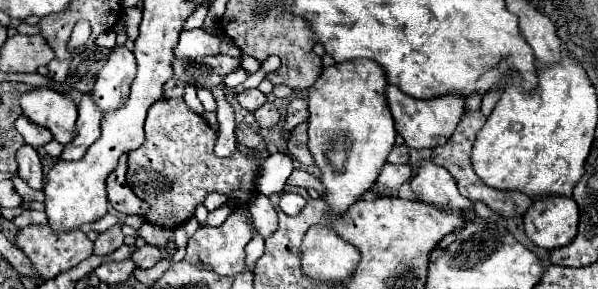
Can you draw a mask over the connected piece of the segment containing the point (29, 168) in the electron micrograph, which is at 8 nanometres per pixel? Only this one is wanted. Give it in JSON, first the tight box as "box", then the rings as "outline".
{"box":[17,145,43,191],"outline":[[[23,145],[17,151],[17,163],[19,163],[19,171],[17,175],[33,189],[41,191],[43,189],[43,165],[41,159],[37,155],[37,151],[29,145]]]}

